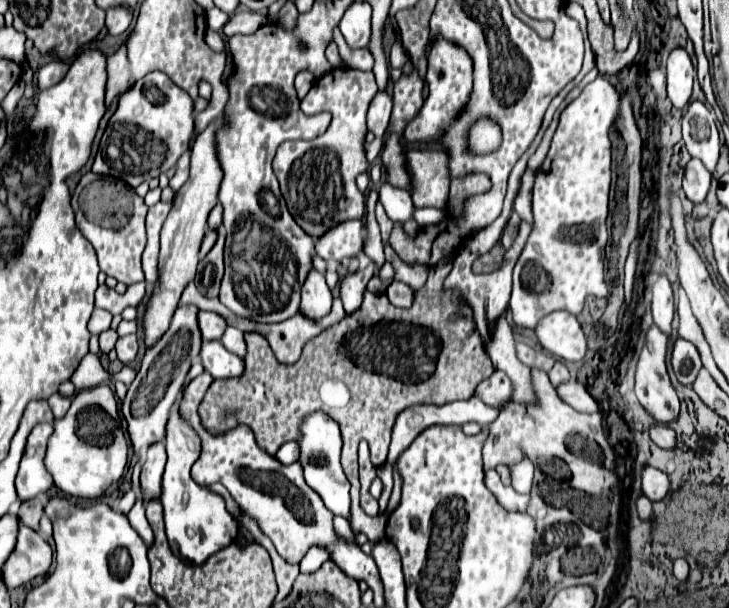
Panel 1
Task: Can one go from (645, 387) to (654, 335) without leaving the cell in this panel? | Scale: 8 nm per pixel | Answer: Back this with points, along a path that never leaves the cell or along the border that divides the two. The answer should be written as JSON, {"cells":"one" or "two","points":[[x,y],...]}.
{"cells":"one","points":[[652,364]]}

